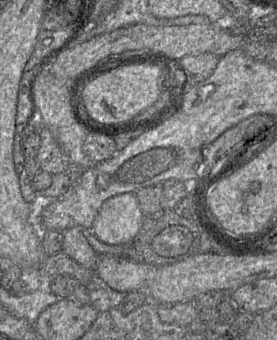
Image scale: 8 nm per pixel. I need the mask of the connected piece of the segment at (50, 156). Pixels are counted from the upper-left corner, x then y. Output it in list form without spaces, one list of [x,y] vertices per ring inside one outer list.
[[[42,128],[40,139],[41,144],[37,154],[40,170],[51,175],[58,175],[72,166],[69,157],[48,128]]]

